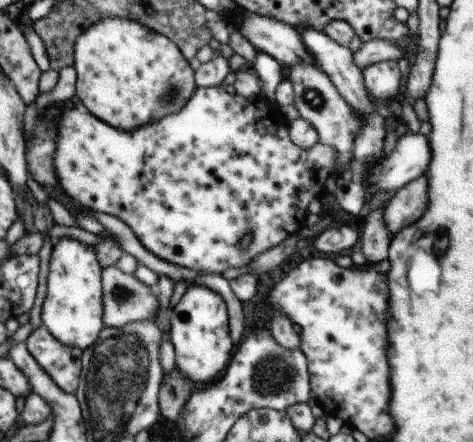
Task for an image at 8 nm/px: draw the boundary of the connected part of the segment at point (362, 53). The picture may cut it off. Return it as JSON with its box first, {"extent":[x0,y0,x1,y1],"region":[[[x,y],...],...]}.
{"extent":[353,39,404,72],"region":[[[379,39],[363,43],[360,50],[353,53],[354,65],[362,72],[375,63],[399,60],[404,62],[403,51],[395,43]]]}

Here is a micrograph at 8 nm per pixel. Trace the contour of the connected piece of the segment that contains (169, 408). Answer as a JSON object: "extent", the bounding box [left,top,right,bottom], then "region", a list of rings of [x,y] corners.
{"extent":[161,368,192,423],"region":[[[175,368],[165,379],[161,391],[161,410],[164,419],[172,420],[174,423],[186,408],[187,402],[192,394],[192,384],[181,376]]]}

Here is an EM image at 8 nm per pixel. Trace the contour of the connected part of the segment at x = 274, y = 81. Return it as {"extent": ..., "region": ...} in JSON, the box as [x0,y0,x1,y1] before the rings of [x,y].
{"extent":[248,51,282,109],"region":[[[258,51],[254,64],[248,64],[248,66],[254,67],[255,74],[260,78],[262,82],[261,95],[264,96],[266,104],[272,105],[275,109],[277,102],[275,100],[275,93],[277,87],[282,82],[282,66],[271,55]]]}

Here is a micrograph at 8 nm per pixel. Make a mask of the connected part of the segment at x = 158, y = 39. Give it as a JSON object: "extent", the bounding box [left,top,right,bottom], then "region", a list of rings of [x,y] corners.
{"extent":[73,18,198,130],"region":[[[102,18],[80,34],[75,42],[74,58],[73,68],[77,73],[75,94],[95,118],[104,118],[104,122],[112,122],[112,126],[120,130],[132,130],[136,124],[158,122],[166,114],[180,113],[193,98],[194,90],[198,90],[197,84],[194,84],[194,70],[186,62],[178,44],[134,19]]]}

